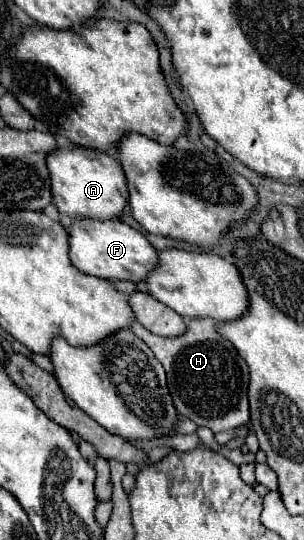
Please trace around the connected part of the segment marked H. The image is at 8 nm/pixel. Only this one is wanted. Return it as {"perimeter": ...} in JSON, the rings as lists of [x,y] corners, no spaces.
{"perimeter":[[[191,319],[187,333],[179,337],[161,337],[133,321],[131,330],[143,339],[167,371],[167,385],[173,403],[181,417],[191,419],[195,425],[205,425],[213,433],[231,431],[237,425],[249,423],[249,369],[239,357],[237,349],[217,331],[213,319]]]}

